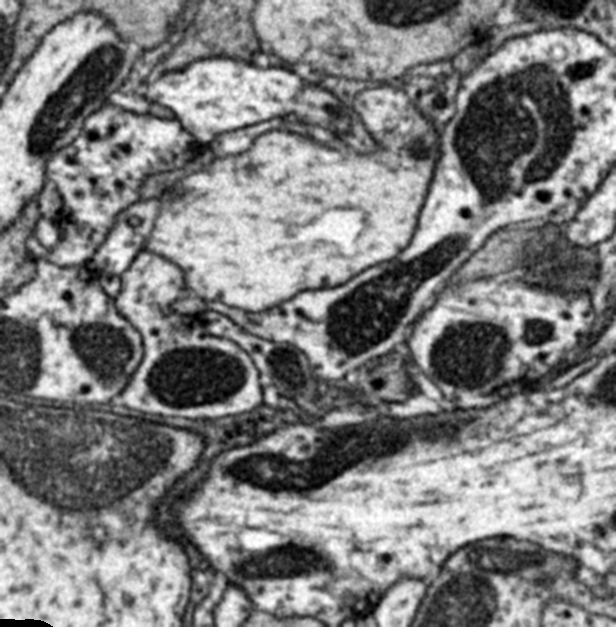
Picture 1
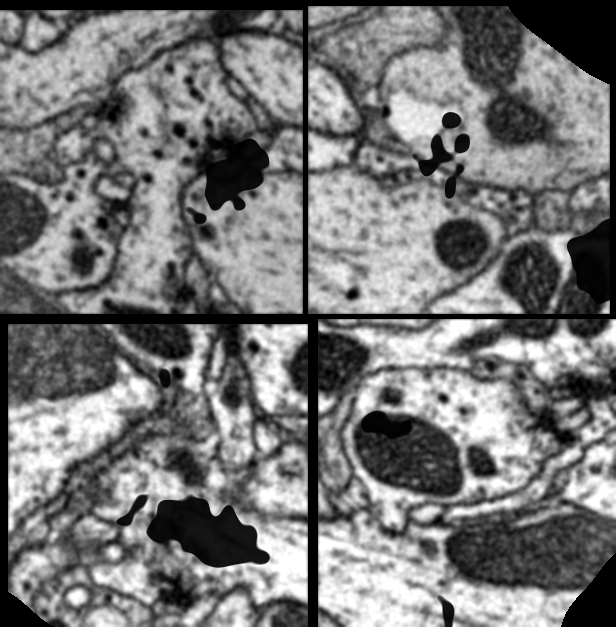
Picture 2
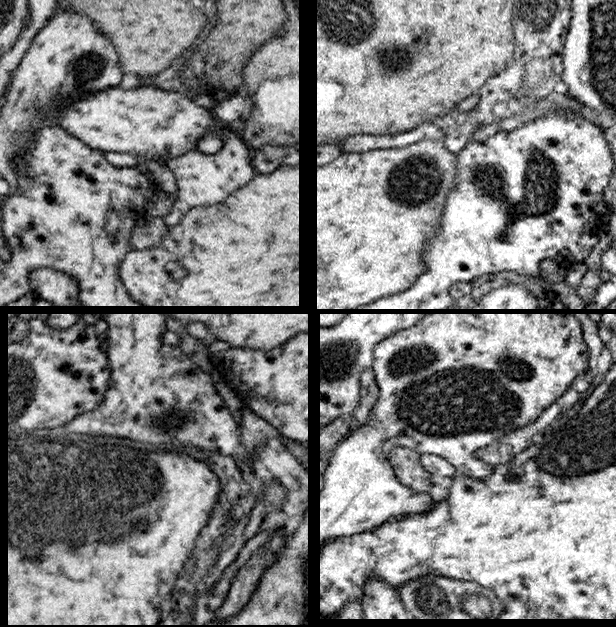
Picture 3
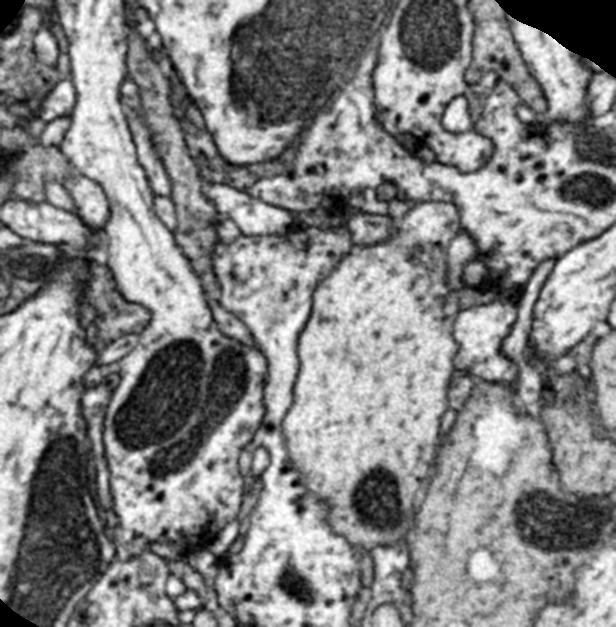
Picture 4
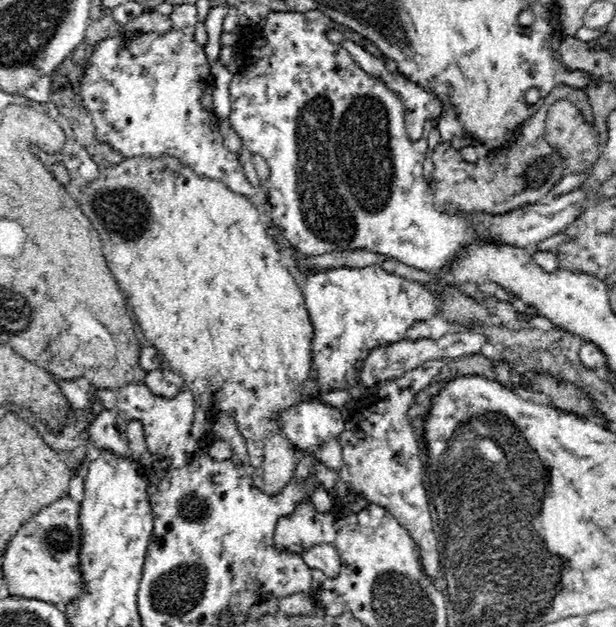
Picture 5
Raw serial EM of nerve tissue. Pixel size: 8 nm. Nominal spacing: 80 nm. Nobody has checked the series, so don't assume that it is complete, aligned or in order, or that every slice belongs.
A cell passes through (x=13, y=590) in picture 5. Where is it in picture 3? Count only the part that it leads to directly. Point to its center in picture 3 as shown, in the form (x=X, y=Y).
(x=70, y=56)

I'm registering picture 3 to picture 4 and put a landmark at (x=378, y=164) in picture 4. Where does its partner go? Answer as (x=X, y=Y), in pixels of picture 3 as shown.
(x=142, y=359)

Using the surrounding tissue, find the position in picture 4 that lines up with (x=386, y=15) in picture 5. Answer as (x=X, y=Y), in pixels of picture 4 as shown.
(x=52, y=487)

